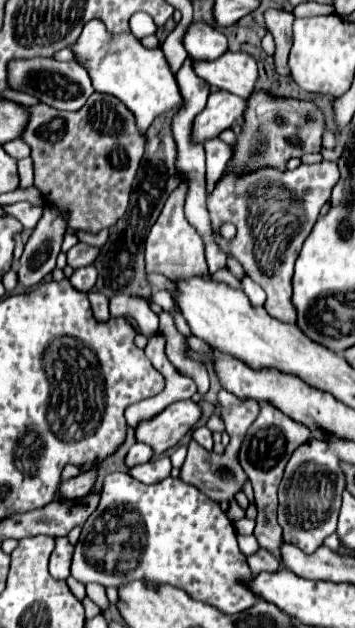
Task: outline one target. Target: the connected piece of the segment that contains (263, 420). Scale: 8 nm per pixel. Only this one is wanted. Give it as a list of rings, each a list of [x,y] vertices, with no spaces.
[[[269,402],[261,404],[261,412],[255,420],[255,424],[247,430],[247,436],[241,446],[241,466],[249,474],[251,486],[255,490],[255,502],[257,502],[257,526],[255,526],[255,538],[259,540],[261,548],[273,552],[277,560],[281,562],[281,526],[277,524],[277,488],[285,470],[285,464],[289,462],[293,450],[301,444],[305,444],[311,438],[309,428],[305,424],[297,424],[297,420],[289,420],[289,416],[283,416],[283,412],[277,412]]]

